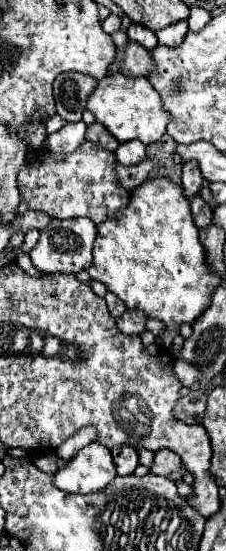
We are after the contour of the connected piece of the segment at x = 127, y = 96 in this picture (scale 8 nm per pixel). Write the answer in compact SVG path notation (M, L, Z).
M120 72L108 74L102 80L98 80L98 86L88 96L86 108L94 114L96 122L100 122L114 138L118 138L118 142L140 140L146 146L158 142L166 132L166 124L170 120L168 112L162 110L158 92L150 86L150 82L144 76L128 78Z

